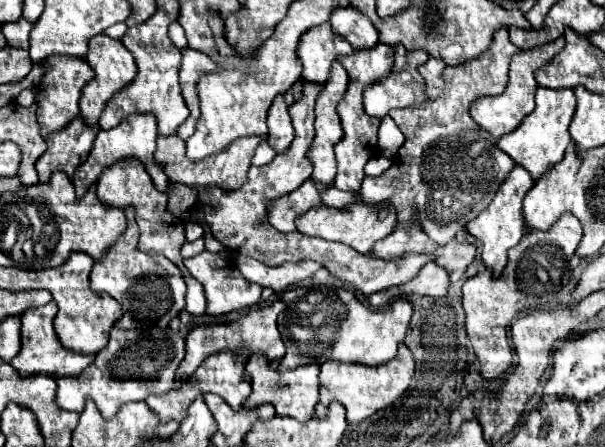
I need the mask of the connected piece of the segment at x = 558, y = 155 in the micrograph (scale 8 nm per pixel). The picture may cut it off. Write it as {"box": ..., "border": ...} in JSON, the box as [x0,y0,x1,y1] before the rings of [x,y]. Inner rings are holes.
{"box":[499,87,575,179],"border":[[[537,87],[535,93],[535,109],[531,115],[523,119],[519,129],[511,131],[509,135],[503,135],[499,139],[499,149],[503,149],[515,163],[519,163],[523,169],[529,171],[533,179],[539,179],[551,163],[559,163],[563,159],[563,153],[567,145],[571,143],[569,125],[575,113],[575,93],[573,89],[545,89]]]}

